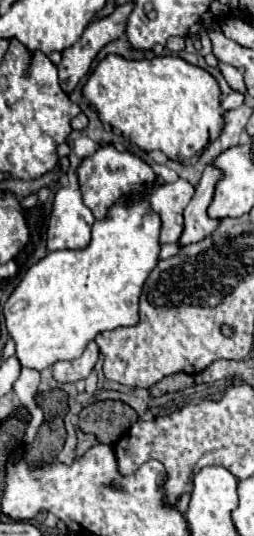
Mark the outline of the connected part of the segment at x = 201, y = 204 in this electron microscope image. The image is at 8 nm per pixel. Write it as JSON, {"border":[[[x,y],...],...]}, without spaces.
{"border":[[[207,165],[203,171],[203,177],[201,177],[201,183],[195,189],[191,203],[185,207],[185,213],[183,213],[185,225],[183,225],[183,233],[177,241],[181,247],[203,241],[219,225],[217,219],[207,217],[207,203],[211,203],[211,191],[215,189],[215,179],[219,179],[219,171],[215,171],[215,167],[211,167],[211,165]]]}

